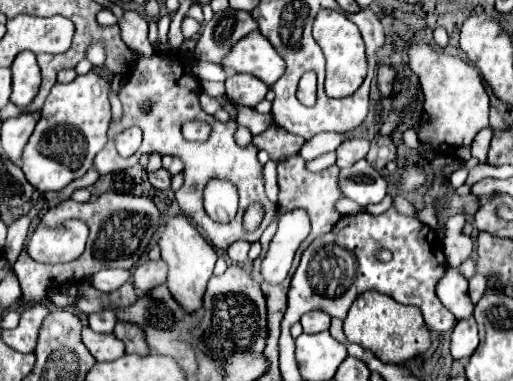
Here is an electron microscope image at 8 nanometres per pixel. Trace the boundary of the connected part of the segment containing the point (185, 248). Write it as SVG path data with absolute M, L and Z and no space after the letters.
M172 215L162 227L158 247L162 251L162 259L168 263L168 289L174 299L188 311L194 311L202 305L202 295L206 291L206 283L212 277L214 263L218 259L214 247L198 233L198 229L182 215Z

